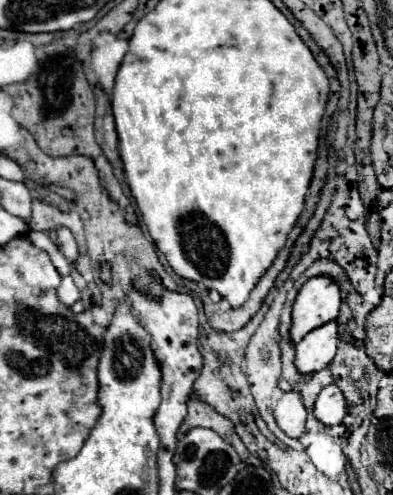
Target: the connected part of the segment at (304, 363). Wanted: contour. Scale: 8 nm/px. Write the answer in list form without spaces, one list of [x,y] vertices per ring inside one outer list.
[[[328,322],[310,334],[304,336],[300,344],[296,344],[296,356],[294,364],[300,374],[312,374],[322,368],[326,368],[334,354],[336,354],[336,344],[338,344],[338,332],[336,332],[336,322]]]

